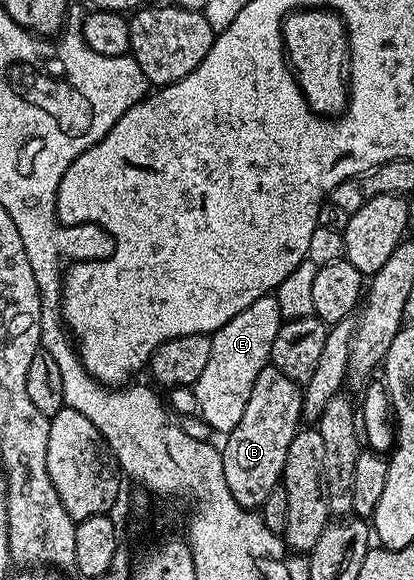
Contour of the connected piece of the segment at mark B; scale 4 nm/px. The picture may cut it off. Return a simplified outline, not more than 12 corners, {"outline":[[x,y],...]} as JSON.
{"outline":[[270,364],[226,435],[225,484],[258,511],[280,485],[303,390]]}

